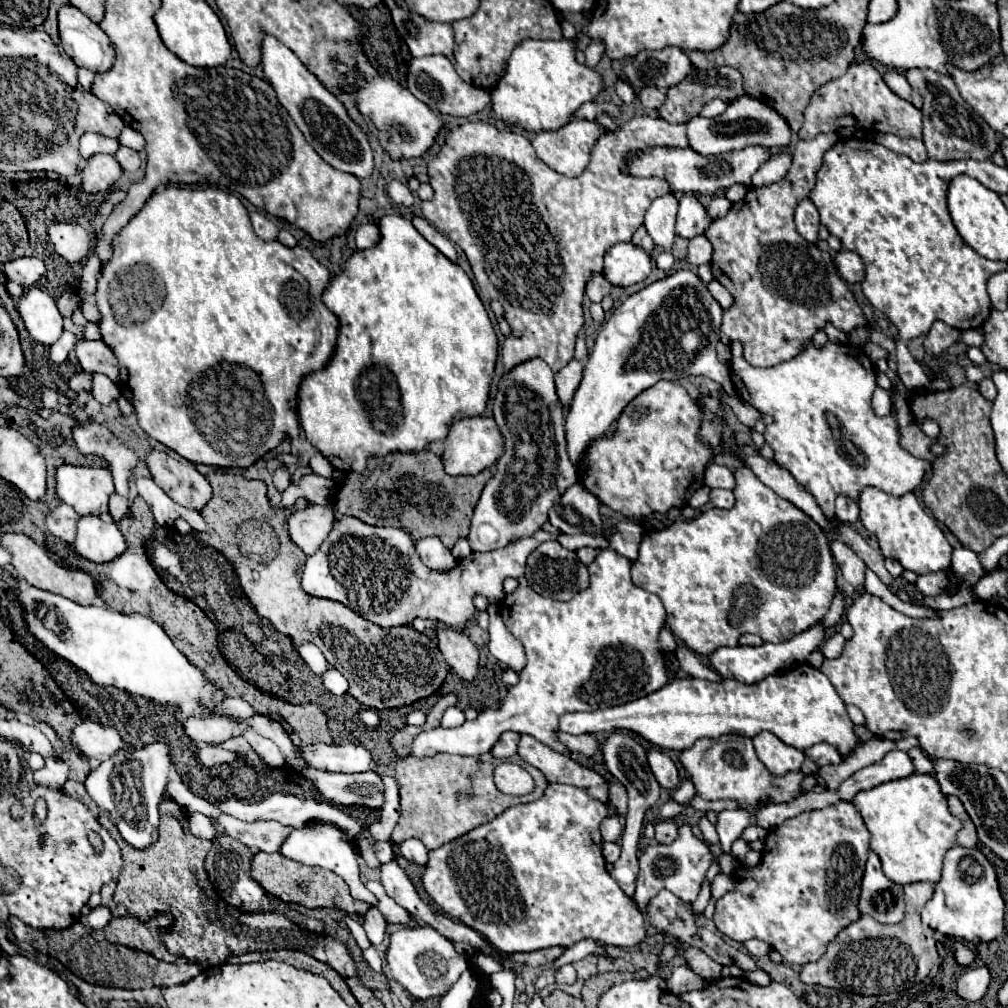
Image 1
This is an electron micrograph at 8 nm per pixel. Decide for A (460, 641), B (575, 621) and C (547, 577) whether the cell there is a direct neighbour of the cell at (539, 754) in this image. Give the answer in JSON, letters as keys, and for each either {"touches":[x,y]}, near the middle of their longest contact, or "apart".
{"A":"apart","B":{"touches":[544,743]},"C":"apart"}

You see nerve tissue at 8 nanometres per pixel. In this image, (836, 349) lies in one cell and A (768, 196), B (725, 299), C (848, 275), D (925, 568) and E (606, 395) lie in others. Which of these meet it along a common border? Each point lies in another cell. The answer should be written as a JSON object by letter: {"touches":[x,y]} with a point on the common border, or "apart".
{"A":{"touches":[761,366]},"B":"apart","C":"apart","D":{"touches":[883,491]},"E":{"touches":[731,381]}}

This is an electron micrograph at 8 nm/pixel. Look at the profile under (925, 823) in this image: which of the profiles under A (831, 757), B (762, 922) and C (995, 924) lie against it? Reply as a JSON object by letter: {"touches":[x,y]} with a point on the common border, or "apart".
{"A":"apart","B":{"touches":[864,823]},"C":{"touches":[942,862]}}

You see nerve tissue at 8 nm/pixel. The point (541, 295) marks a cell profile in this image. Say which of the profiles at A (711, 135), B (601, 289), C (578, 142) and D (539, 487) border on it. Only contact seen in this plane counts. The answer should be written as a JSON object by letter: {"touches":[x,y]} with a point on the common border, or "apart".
{"A":{"touches":[686,134]},"B":{"touches":[589,278]},"C":{"touches":[559,172]},"D":{"touches":[530,359]}}

